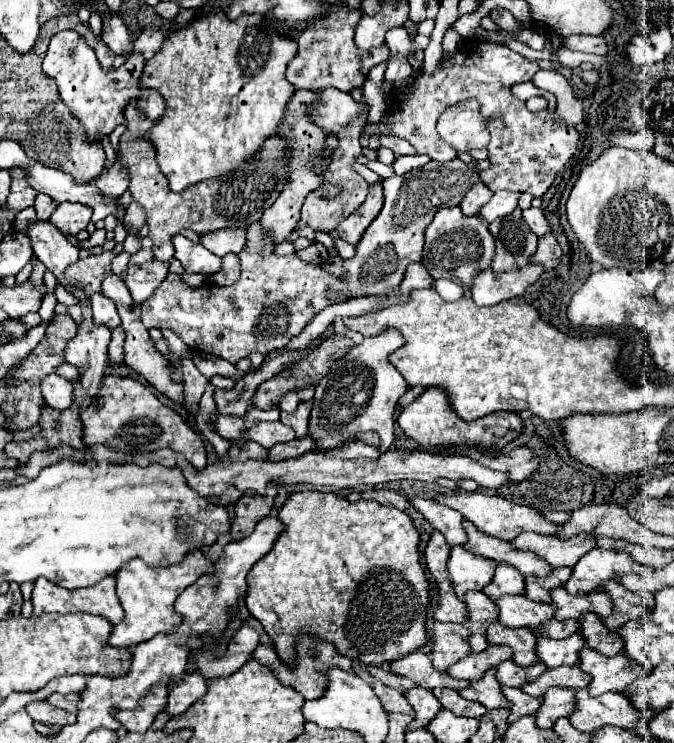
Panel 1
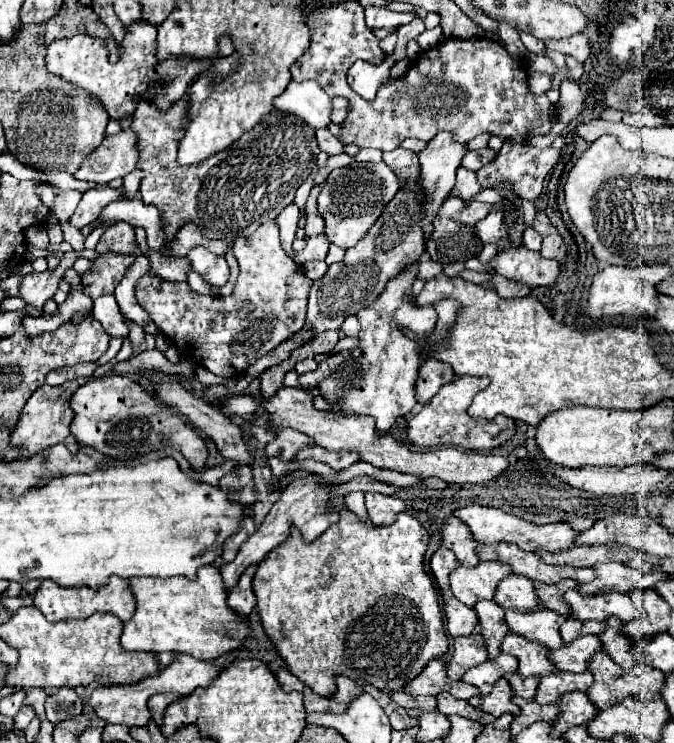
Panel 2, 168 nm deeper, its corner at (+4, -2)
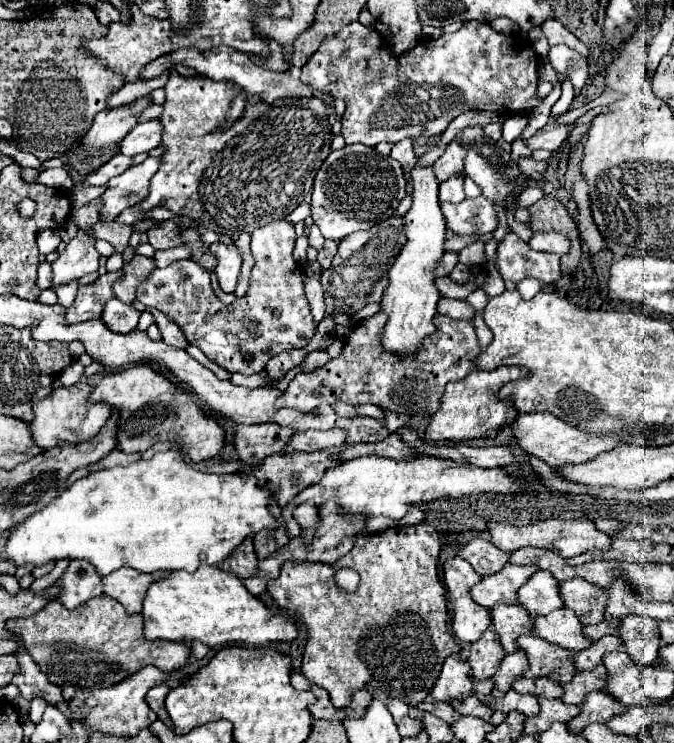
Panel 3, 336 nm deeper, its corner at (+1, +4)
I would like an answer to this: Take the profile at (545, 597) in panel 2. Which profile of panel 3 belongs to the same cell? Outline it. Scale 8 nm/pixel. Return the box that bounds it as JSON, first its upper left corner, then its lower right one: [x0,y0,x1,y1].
[561,580,607,626]

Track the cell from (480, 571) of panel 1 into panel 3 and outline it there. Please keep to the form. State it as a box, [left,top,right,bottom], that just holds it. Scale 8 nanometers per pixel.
[471,564,537,610]

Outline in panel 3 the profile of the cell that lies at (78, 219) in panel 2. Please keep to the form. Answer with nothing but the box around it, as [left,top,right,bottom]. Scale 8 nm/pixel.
[101,158,161,222]

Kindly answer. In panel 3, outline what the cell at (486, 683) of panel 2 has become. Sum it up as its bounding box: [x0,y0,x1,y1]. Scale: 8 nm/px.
[493,650,529,696]

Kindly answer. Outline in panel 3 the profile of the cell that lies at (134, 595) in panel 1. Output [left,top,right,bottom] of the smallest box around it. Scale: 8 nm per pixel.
[143,564,299,648]

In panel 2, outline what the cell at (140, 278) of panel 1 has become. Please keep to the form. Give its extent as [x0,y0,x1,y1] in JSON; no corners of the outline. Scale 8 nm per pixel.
[148,250,190,282]

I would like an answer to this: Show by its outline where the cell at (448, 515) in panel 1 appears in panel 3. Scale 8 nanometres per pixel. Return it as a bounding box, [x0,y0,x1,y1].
[459,538,511,576]

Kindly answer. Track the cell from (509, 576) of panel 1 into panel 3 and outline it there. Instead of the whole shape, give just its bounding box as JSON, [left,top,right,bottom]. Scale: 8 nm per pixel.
[519,570,563,616]

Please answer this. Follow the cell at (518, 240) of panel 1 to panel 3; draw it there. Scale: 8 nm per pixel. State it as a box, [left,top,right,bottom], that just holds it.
[455,126,527,204]

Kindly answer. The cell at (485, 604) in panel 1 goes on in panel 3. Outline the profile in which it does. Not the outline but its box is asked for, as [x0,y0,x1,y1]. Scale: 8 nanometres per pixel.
[491,604,533,652]

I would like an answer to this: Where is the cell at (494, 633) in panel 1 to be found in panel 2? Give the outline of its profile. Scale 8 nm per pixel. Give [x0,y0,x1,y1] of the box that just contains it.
[500,632,556,676]

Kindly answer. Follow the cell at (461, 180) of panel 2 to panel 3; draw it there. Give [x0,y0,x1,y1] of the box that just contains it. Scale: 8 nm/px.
[433,142,465,182]

